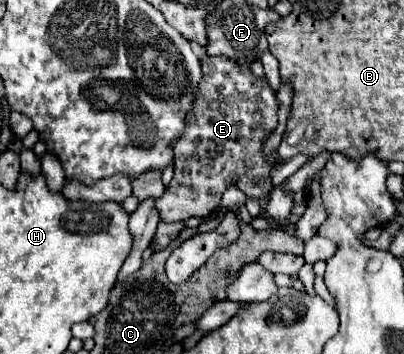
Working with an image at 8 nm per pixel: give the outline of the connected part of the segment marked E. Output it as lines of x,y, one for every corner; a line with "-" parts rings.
203,57
201,59
203,79
199,83
199,93
193,103
193,111
187,115
187,129
185,135
175,143
175,175
171,185
165,189
165,193
155,201
155,209
159,213
159,219
163,223
173,221
185,221
191,217
207,217
213,209
219,207
221,195
227,189
227,183
237,181
239,189
243,189
245,195
261,199
267,197
273,191
269,171
273,165
277,165
281,159
277,153
271,155
267,161
261,153
261,143
277,127
277,97
273,95
267,81
257,79
247,65
237,65
235,61
227,57

